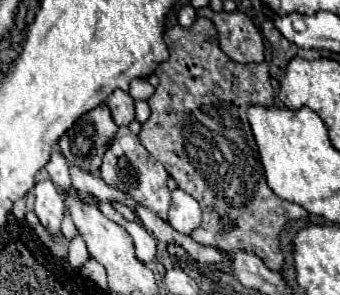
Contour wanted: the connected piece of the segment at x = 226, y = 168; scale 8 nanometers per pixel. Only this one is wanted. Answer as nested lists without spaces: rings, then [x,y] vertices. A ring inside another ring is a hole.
[[[197,18],[191,28],[183,28],[179,24],[173,26],[165,32],[165,44],[169,48],[169,60],[159,64],[155,70],[155,74],[159,76],[159,86],[155,88],[155,94],[147,100],[151,106],[151,118],[141,126],[139,140],[147,148],[147,152],[165,166],[167,174],[177,180],[177,186],[189,192],[201,204],[203,222],[191,232],[195,242],[205,246],[219,246],[223,250],[229,248],[227,252],[253,250],[271,270],[279,272],[285,262],[285,254],[281,250],[281,232],[291,220],[307,220],[307,210],[287,200],[281,200],[267,186],[257,144],[247,120],[249,104],[273,104],[269,66],[265,62],[239,64],[229,60],[217,44],[215,26],[205,18]],[[223,216],[231,216],[237,226],[229,232],[225,230],[219,234],[219,220]]]

